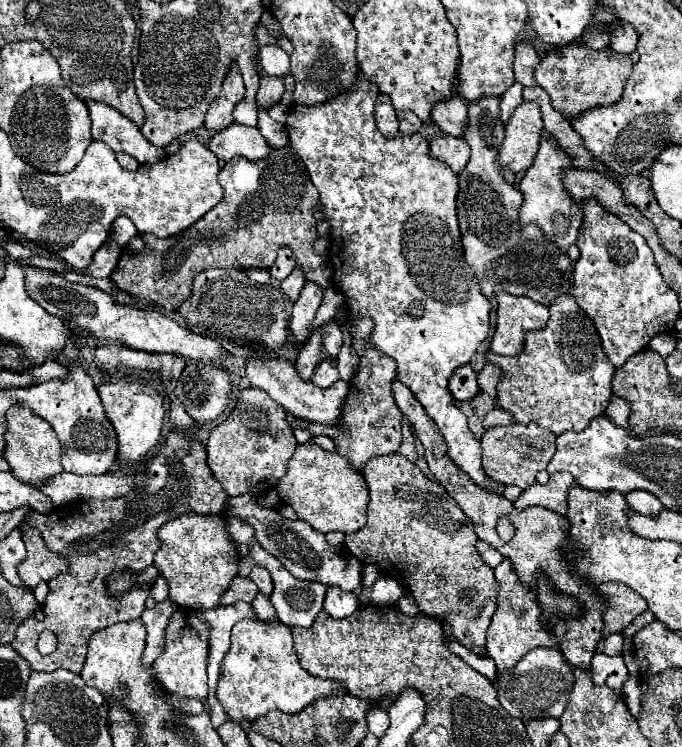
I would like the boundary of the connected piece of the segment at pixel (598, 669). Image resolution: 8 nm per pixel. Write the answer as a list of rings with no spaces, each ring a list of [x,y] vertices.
[[[596,652],[592,658],[592,682],[596,686],[608,686],[608,688],[622,688],[624,680],[628,678],[628,670],[624,666],[622,656],[606,656],[604,652]]]

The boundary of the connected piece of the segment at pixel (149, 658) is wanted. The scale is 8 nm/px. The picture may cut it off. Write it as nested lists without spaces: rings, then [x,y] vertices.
[[[164,600],[164,602],[156,602],[152,608],[146,608],[142,612],[140,618],[148,630],[148,642],[142,656],[144,666],[150,666],[160,656],[162,646],[164,646],[164,628],[174,610],[176,610],[176,604],[172,600]]]

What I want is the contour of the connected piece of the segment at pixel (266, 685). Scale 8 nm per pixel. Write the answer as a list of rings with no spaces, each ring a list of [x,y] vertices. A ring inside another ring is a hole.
[[[242,620],[232,628],[232,646],[222,662],[218,680],[218,702],[234,722],[256,720],[272,710],[296,714],[318,698],[346,696],[348,690],[342,682],[310,676],[300,664],[294,652],[292,634],[282,622],[256,622]]]

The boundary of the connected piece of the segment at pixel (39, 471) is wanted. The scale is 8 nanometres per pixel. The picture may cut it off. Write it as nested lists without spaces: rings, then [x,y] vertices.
[[[16,406],[16,408],[12,408],[8,412],[8,432],[6,432],[4,458],[12,466],[14,476],[18,480],[40,488],[40,482],[48,482],[50,478],[54,478],[54,476],[58,476],[62,472],[60,452],[62,452],[62,446],[60,446],[60,442],[56,438],[56,432],[48,426],[48,422],[38,418],[28,408]]]

